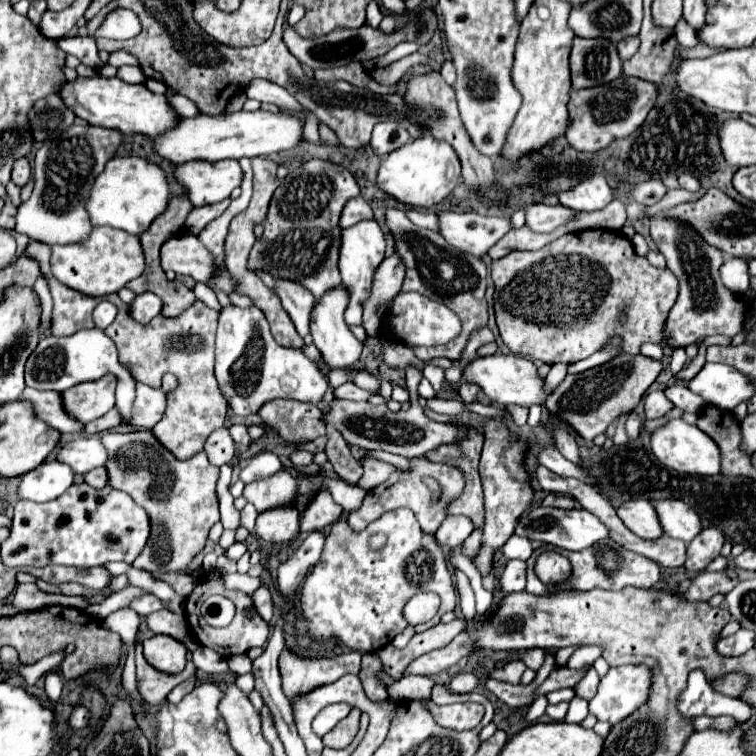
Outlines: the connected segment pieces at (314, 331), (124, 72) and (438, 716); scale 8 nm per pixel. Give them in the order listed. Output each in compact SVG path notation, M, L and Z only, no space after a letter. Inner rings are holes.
M337 287L331 289L323 295L323 299L315 305L315 311L311 315L311 337L313 337L313 345L321 351L323 363L329 369L349 369L353 367L359 359L361 359L361 351L363 351L363 343L355 339L355 335L349 331L347 323L343 321L343 311L347 307L347 291Z
M119 67L117 77L125 83L145 83L145 75L139 67Z
M429 703L429 711L431 711L433 719L439 721L439 725L443 725L447 729L451 727L455 731L465 731L465 729L477 727L485 713L485 709L477 703L453 703L453 705L445 705L445 707Z

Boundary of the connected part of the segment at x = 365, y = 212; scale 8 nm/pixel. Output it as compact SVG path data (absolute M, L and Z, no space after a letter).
M355 197L345 205L339 225L343 229L347 229L347 227L351 227L359 221L365 221L365 219L373 219L373 209L369 207L369 203L363 197Z

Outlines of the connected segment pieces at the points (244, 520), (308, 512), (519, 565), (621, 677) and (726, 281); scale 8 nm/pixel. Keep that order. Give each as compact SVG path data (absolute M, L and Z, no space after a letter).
M247 503L243 509L241 509L241 525L239 527L245 527L249 533L253 533L253 527L255 527L255 519L257 519L257 511L251 503Z
M319 489L309 503L305 505L305 509L301 511L299 523L301 523L301 531L303 533L311 533L311 531L321 531L327 529L329 525L333 525L335 521L339 521L343 509L331 499L331 495L325 489Z
M509 561L503 575L499 577L499 587L505 592L519 592L525 589L527 563Z
M621 665L621 667L611 667L605 677L599 681L597 695L589 701L589 713L595 715L599 721L609 721L609 723L619 723L627 719L639 705L645 705L651 695L651 667L647 665Z
M727 257L725 263L719 269L721 273L721 281L723 285L735 293L735 295L743 295L749 289L749 273L747 273L747 263L743 259L737 257Z

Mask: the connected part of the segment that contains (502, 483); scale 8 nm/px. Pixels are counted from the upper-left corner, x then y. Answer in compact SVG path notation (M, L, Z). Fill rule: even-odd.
M487 419L485 423L485 445L483 455L479 463L479 473L483 481L483 493L485 493L485 527L483 527L483 547L479 555L473 559L481 575L487 575L491 569L491 557L493 553L513 535L513 529L517 525L517 519L531 503L531 487L529 477L525 473L523 465L523 445L515 439L515 435L501 423L501 419Z

